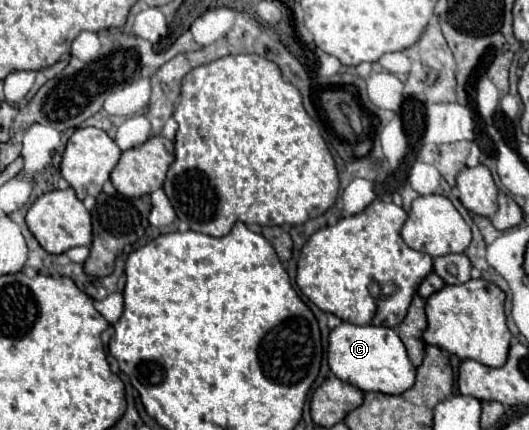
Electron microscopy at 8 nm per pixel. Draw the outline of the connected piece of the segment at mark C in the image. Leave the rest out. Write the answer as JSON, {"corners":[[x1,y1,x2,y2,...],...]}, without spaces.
{"corners":[[341,323,329,335,329,353,327,361,331,371,361,391,379,391,387,395,399,395,413,387,415,367,407,357,407,349,399,335,389,327,377,325,353,325]]}

